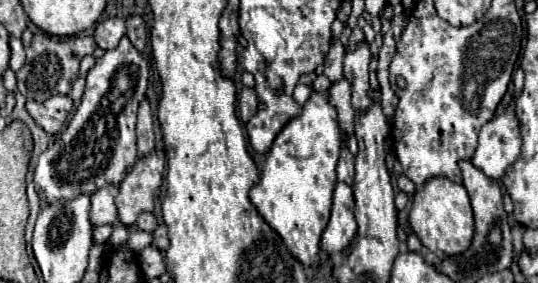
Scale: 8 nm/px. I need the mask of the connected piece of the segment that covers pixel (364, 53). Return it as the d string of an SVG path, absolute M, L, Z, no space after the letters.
M366 40L358 42L352 52L344 58L344 78L352 84L352 106L354 110L364 110L368 106L368 98L364 98L364 90L368 90L368 64L372 52Z

